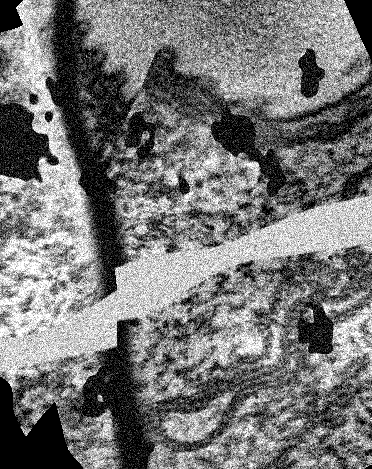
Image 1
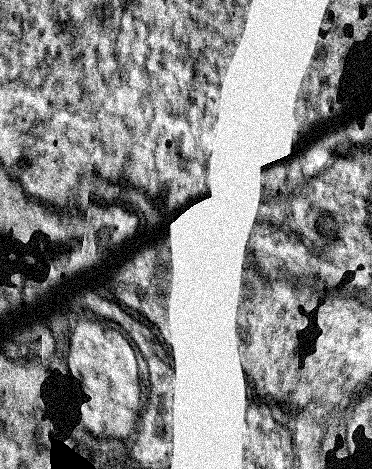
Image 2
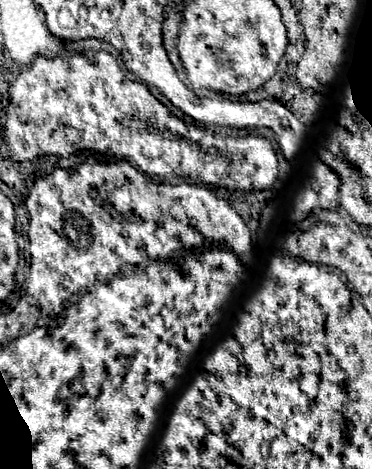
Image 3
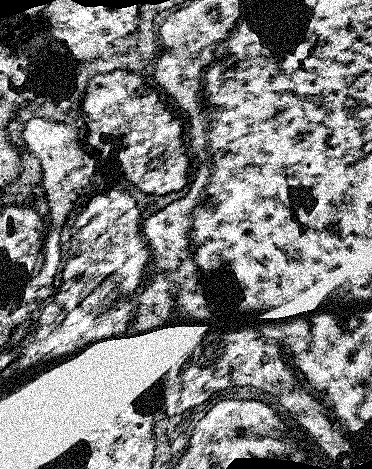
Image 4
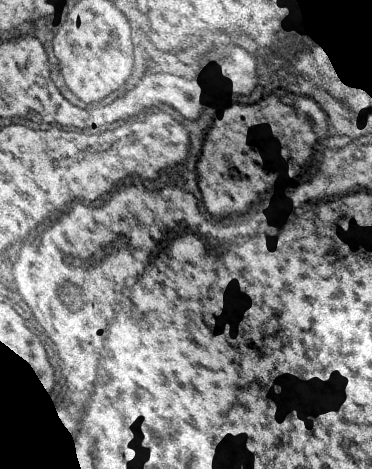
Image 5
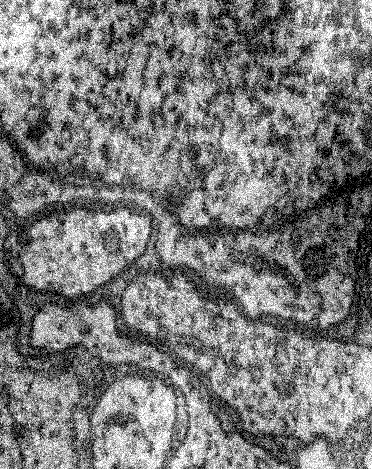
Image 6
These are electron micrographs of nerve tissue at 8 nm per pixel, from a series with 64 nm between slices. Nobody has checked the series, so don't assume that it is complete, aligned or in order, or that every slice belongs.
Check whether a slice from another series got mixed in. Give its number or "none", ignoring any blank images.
1

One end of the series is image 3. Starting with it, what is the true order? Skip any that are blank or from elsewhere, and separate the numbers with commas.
3, 5, 6, 2, 4

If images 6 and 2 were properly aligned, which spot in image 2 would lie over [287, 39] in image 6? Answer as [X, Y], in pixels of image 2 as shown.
[328, 49]

